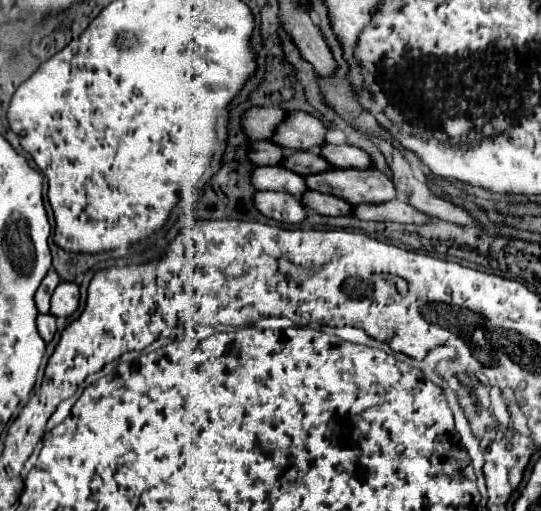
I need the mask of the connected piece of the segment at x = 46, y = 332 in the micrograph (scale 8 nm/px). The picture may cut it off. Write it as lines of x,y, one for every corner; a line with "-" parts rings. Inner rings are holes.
38,314
36,324
38,324
40,336
42,336
46,342
50,342
52,336
54,336
54,332
56,332
56,318
54,318
52,314

